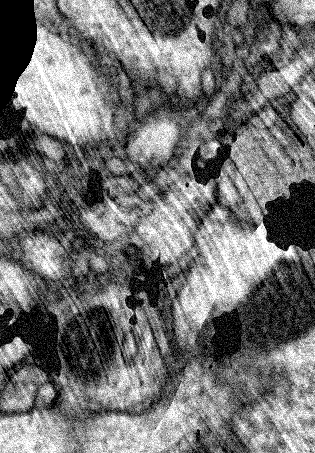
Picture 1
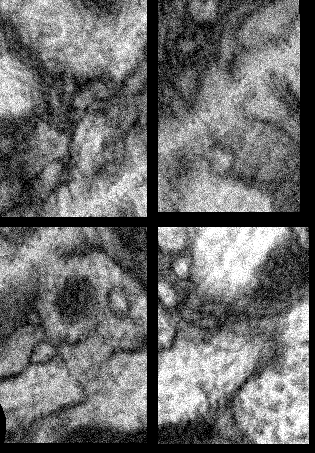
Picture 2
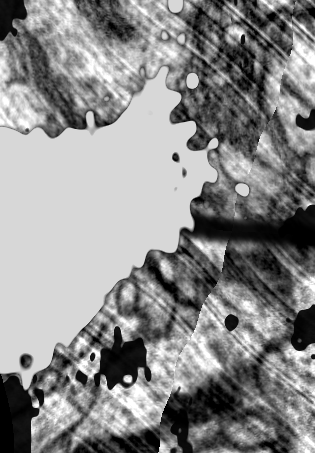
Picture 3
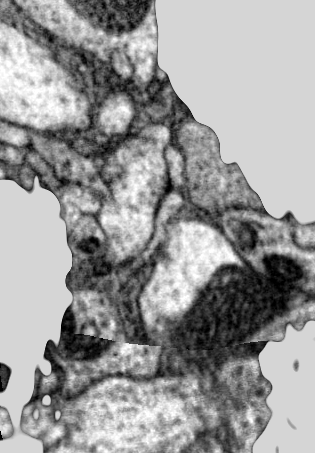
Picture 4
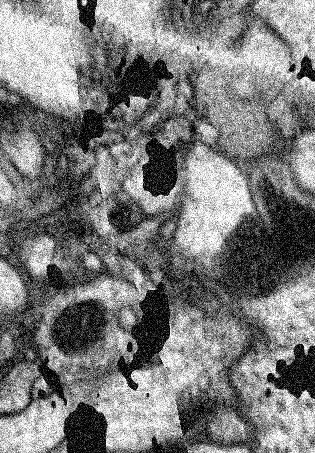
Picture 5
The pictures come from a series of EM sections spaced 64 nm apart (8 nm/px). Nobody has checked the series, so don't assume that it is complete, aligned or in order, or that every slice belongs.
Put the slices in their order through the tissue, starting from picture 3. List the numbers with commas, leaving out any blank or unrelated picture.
3, 2, 5, 1, 4

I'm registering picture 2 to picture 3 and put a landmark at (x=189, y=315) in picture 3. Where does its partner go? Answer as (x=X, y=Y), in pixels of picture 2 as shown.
(x=192, y=334)

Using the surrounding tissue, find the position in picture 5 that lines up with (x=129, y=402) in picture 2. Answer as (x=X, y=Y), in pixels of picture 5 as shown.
(x=139, y=419)

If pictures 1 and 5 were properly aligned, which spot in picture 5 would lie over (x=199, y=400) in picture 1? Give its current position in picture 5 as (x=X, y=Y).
(x=194, y=351)

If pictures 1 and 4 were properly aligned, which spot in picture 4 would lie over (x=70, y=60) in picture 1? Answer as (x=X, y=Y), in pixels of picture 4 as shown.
(x=27, y=51)

